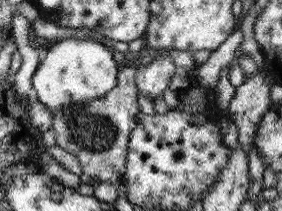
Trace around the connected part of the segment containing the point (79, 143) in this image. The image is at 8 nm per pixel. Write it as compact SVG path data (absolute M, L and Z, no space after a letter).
M122 67L120 85L112 92L84 104L70 104L63 114L52 116L55 143L77 158L83 173L91 176L93 183L111 182L117 185L127 172L127 142L131 142L139 124L135 122L135 116L139 115L137 88L135 68Z

